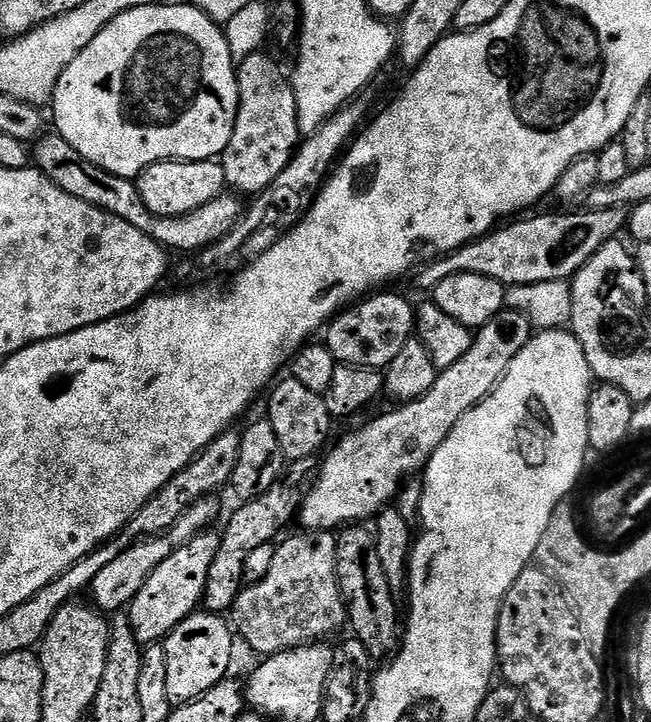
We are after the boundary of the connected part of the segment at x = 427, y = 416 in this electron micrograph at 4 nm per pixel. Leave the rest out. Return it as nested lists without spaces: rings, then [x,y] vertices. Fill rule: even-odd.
[[[511,310],[501,312],[486,326],[478,329],[470,350],[466,350],[466,354],[462,354],[462,358],[458,358],[454,366],[443,369],[437,375],[434,386],[430,386],[430,390],[426,390],[426,394],[422,394],[420,400],[401,403],[393,407],[396,408],[393,412],[374,417],[369,424],[362,425],[357,432],[342,437],[336,445],[333,443],[327,449],[328,457],[318,464],[318,471],[304,493],[304,501],[301,502],[298,513],[298,524],[299,520],[301,524],[299,527],[309,532],[332,532],[345,526],[366,522],[362,520],[371,521],[379,516],[397,499],[405,481],[423,473],[428,467],[434,450],[438,450],[438,446],[446,442],[450,430],[458,426],[462,414],[466,414],[475,404],[481,404],[496,389],[497,382],[506,374],[518,350],[522,350],[522,346],[526,346],[533,335],[532,324],[521,312]]]

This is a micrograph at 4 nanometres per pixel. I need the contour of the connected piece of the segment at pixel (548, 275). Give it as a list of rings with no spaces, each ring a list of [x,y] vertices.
[[[614,206],[606,210],[588,208],[583,211],[572,213],[572,210],[564,210],[561,216],[525,215],[513,219],[487,236],[427,261],[415,273],[416,284],[431,290],[438,286],[438,282],[442,282],[442,278],[450,278],[450,274],[486,274],[486,278],[494,278],[505,286],[571,281],[576,272],[582,270],[582,266],[586,266],[586,262],[590,262],[598,250],[602,250],[602,246],[617,239],[621,235],[619,232],[623,233],[628,227],[628,208]]]

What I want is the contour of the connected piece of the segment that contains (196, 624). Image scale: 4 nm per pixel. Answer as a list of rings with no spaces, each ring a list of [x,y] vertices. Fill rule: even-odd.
[[[197,610],[182,622],[178,622],[172,633],[164,637],[162,643],[166,650],[166,694],[173,706],[198,699],[229,675],[228,667],[232,664],[232,636],[234,640],[233,629],[223,615]]]

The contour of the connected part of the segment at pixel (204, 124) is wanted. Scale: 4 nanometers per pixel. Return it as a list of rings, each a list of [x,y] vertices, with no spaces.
[[[153,2],[150,5],[140,5],[118,14],[118,18],[114,18],[114,22],[107,24],[98,34],[98,38],[94,38],[94,42],[90,42],[90,46],[86,46],[86,50],[79,52],[74,62],[70,62],[66,70],[62,70],[50,101],[52,116],[56,119],[54,128],[70,146],[82,154],[86,162],[93,163],[94,166],[118,176],[139,177],[140,173],[150,166],[160,164],[163,160],[211,160],[223,154],[230,142],[230,134],[234,134],[234,122],[240,101],[236,70],[237,65],[230,54],[225,29],[212,21],[202,10],[189,2],[183,2],[183,4]]]

